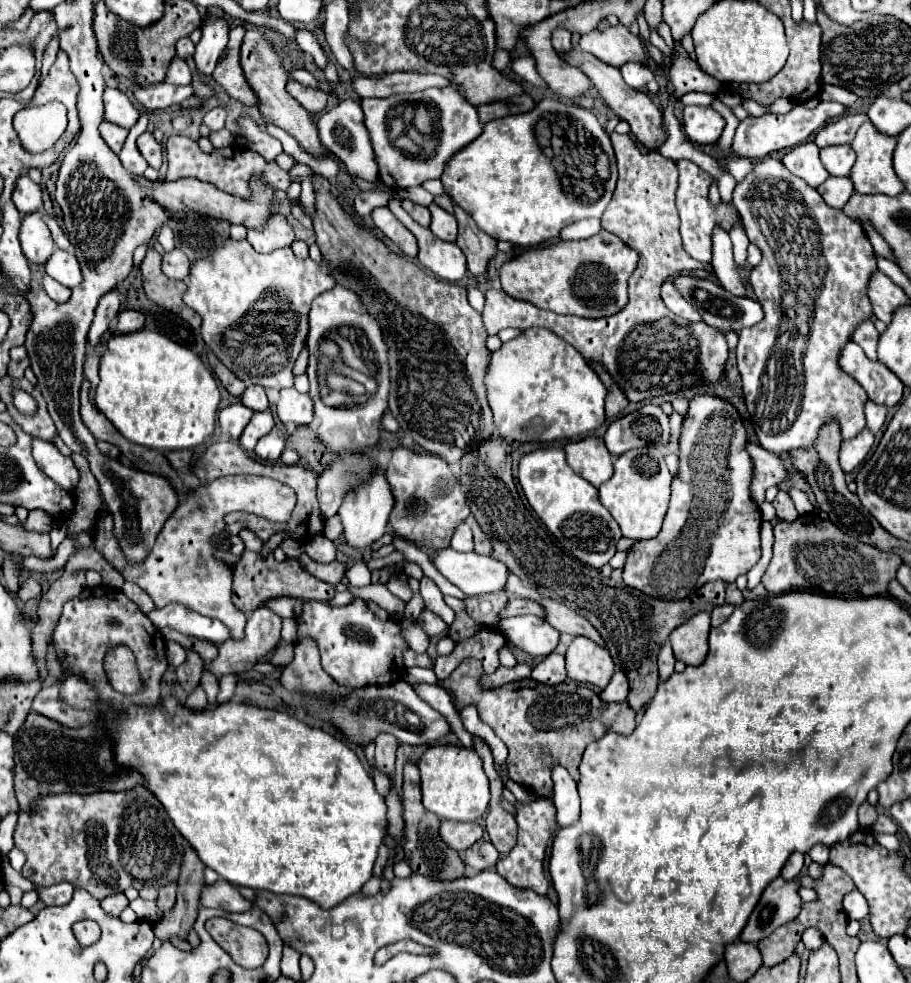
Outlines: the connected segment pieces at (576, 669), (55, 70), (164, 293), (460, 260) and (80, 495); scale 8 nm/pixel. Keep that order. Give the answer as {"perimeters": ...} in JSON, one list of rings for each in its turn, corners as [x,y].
{"perimeters":[[[[585,636],[573,638],[567,648],[567,674],[575,682],[605,688],[615,672],[609,652]]],[[[59,50],[55,64],[51,66],[49,74],[45,76],[43,84],[37,88],[33,98],[37,104],[47,102],[47,100],[61,100],[61,104],[67,108],[69,126],[63,134],[63,150],[71,144],[71,140],[81,130],[81,120],[79,120],[79,112],[77,112],[77,94],[79,94],[79,84],[69,68],[69,58],[65,52]]],[[[153,248],[147,250],[145,260],[141,262],[141,274],[143,274],[143,288],[145,288],[145,294],[149,300],[175,312],[185,322],[189,322],[193,328],[201,326],[201,316],[183,302],[183,294],[185,294],[187,286],[183,282],[163,276],[161,256]]],[[[399,200],[389,202],[389,210],[403,222],[405,228],[413,232],[413,236],[419,242],[419,264],[429,268],[433,274],[437,274],[441,280],[447,282],[459,282],[465,278],[467,264],[465,254],[457,244],[439,240],[429,228],[419,226],[403,208]]],[[[75,452],[75,454],[71,454],[71,458],[73,458],[77,470],[83,472],[81,480],[79,480],[79,484],[75,488],[75,492],[77,492],[75,514],[71,516],[73,520],[67,522],[67,536],[77,536],[77,534],[87,530],[87,521],[95,521],[97,519],[103,500],[101,500],[99,484],[91,476],[89,462],[85,460],[85,456]]]]}

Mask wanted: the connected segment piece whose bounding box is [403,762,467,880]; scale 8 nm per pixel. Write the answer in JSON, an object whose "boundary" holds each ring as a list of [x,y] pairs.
{"boundary":[[[413,762],[405,766],[403,776],[403,820],[405,820],[405,862],[411,866],[415,874],[429,876],[433,880],[457,880],[465,876],[465,862],[461,854],[453,848],[449,848],[443,838],[439,836],[439,818],[433,816],[423,804],[421,804],[421,786],[419,786],[419,770]]]}

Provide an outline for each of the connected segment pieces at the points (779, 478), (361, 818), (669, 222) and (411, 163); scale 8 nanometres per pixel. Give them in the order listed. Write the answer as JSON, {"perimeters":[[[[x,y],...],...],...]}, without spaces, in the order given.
{"perimeters":[[[[747,444],[747,452],[753,460],[753,480],[751,480],[751,498],[755,504],[763,504],[763,496],[765,490],[769,486],[779,486],[781,482],[785,482],[787,474],[785,474],[785,466],[783,462],[767,452],[765,448],[761,448],[759,444]]],[[[167,698],[157,708],[129,708],[129,712],[121,716],[115,710],[107,710],[105,716],[101,716],[101,720],[107,726],[109,736],[115,740],[113,752],[115,752],[117,764],[133,766],[137,772],[145,776],[145,786],[165,806],[175,828],[197,850],[201,862],[207,868],[213,868],[223,880],[231,882],[233,886],[247,886],[255,890],[269,890],[275,894],[303,896],[319,904],[321,908],[333,908],[345,898],[357,894],[361,886],[371,878],[377,850],[385,842],[385,834],[387,834],[387,804],[385,804],[385,798],[375,790],[373,778],[363,768],[357,754],[349,746],[345,746],[341,740],[337,740],[335,736],[319,728],[311,728],[283,712],[271,712],[271,710],[245,706],[237,702],[227,702],[223,706],[217,706],[215,710],[193,712],[181,706],[175,698]]],[[[613,132],[611,142],[617,156],[619,182],[611,204],[601,216],[601,228],[619,236],[639,254],[639,264],[629,278],[629,302],[625,310],[601,320],[561,316],[541,310],[525,300],[517,300],[503,290],[491,288],[485,292],[485,328],[489,334],[497,334],[501,328],[509,326],[517,330],[527,330],[533,326],[553,330],[573,348],[577,348],[585,360],[603,364],[629,402],[681,392],[703,382],[713,384],[721,380],[729,358],[725,336],[713,332],[705,322],[693,324],[675,316],[661,298],[661,284],[669,276],[695,268],[713,272],[711,264],[701,264],[683,250],[679,236],[679,216],[675,208],[677,166],[659,152],[641,152],[629,134]]],[[[427,88],[423,92],[395,94],[387,98],[361,98],[361,106],[365,112],[365,124],[371,134],[373,150],[377,154],[381,180],[385,180],[383,184],[389,188],[403,190],[411,186],[421,186],[425,180],[441,178],[451,156],[483,132],[477,108],[469,104],[469,100],[465,100],[465,96],[457,88]]]]}

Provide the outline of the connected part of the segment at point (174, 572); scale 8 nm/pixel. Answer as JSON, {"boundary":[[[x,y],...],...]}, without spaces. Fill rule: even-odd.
{"boundary":[[[223,476],[207,486],[199,486],[185,498],[179,498],[179,506],[175,514],[165,522],[151,556],[147,556],[141,564],[129,564],[123,552],[117,546],[113,536],[113,518],[105,514],[105,518],[97,520],[93,526],[93,544],[107,558],[107,562],[117,568],[125,580],[141,584],[141,588],[153,598],[157,608],[163,608],[169,602],[179,602],[203,616],[221,620],[233,640],[241,640],[247,616],[237,610],[231,602],[231,566],[213,558],[215,548],[211,546],[211,536],[225,528],[223,516],[233,510],[247,510],[257,516],[265,516],[275,522],[287,522],[295,508],[295,492],[273,478],[265,476]]]}

